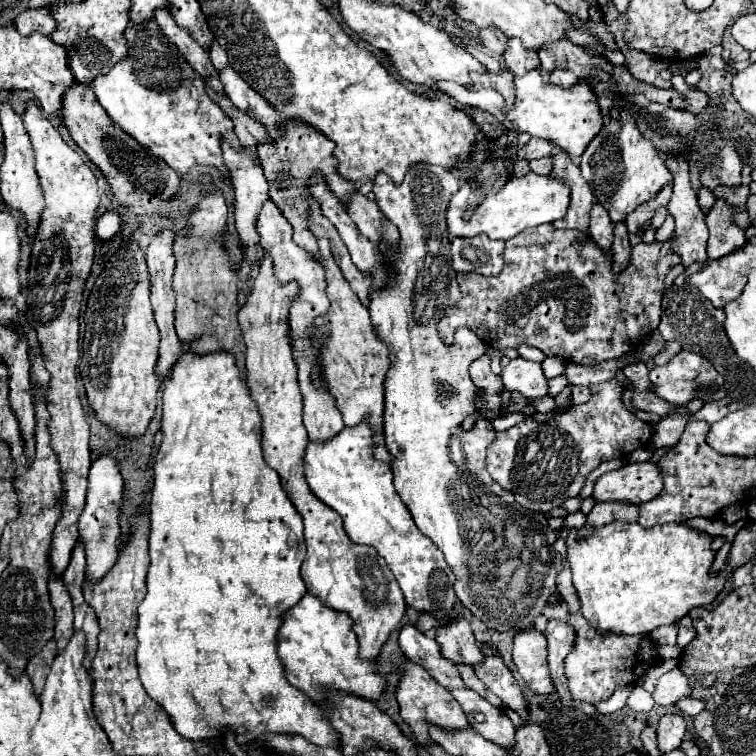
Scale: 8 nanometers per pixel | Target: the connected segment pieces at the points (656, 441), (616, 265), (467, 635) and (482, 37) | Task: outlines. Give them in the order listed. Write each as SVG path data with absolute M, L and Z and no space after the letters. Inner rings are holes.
M673 414L663 420L659 420L659 426L655 428L655 436L649 442L651 448L663 448L663 446L675 446L687 426L689 416L685 414Z
M619 224L615 230L615 242L613 242L613 270L619 274L623 268L627 268L629 262L629 234L627 234L627 226Z
M463 618L451 622L449 626L437 628L437 638L435 640L441 646L443 658L451 660L453 664L477 666L485 658L479 642L473 638L469 622L463 620Z
M483 28L479 34L479 42L495 54L503 54L507 46L507 36L503 36L497 28Z

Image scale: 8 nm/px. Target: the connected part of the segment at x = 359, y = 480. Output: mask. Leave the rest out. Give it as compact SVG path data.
M361 422L355 428L343 428L329 442L309 442L305 452L307 482L313 494L343 518L345 532L355 544L373 546L387 560L405 594L407 606L433 614L435 620L447 624L445 620L457 602L453 590L455 576L437 546L417 530L407 506L395 492L389 464L373 458L371 440L373 430L367 422Z

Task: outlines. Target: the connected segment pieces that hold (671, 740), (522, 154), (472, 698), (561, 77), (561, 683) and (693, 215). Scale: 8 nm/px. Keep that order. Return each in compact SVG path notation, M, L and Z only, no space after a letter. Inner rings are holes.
M665 714L659 720L659 728L657 728L657 738L659 738L659 748L661 752L671 752L675 748L679 748L679 744L683 742L685 736L685 718L681 714Z
M531 138L521 150L519 150L519 158L543 158L543 156L551 156L553 152L553 144L547 140L539 140L539 138Z
M469 688L451 690L451 694L467 714L473 730L477 730L483 738L487 738L489 742L495 742L497 746L503 746L503 748L515 746L513 722L507 718L503 710L495 708L493 704L489 704L485 698L481 698Z
M555 70L555 72L551 72L551 80L549 82L555 84L555 86L567 88L567 86L577 84L577 76L571 70Z
M551 618L547 622L545 636L549 642L549 670L551 670L551 676L555 682L555 690L565 706L573 706L573 698L571 698L571 692L567 686L567 676L563 670L563 660L573 648L575 630L569 624L565 624L563 620Z
M671 158L665 160L669 172L673 174L673 198L667 206L669 214L675 218L675 252L681 256L683 266L691 266L693 262L705 262L707 254L705 254L705 244L709 238L707 226L705 226L705 214L701 212L699 204L697 204L697 194L689 184L689 170L687 170L687 158Z

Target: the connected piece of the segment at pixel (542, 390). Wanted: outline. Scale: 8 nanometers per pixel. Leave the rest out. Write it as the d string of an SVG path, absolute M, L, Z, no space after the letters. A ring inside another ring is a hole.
M523 358L511 360L501 374L503 386L509 392L519 392L531 400L543 398L549 394L547 378L541 370L539 362L527 362Z

